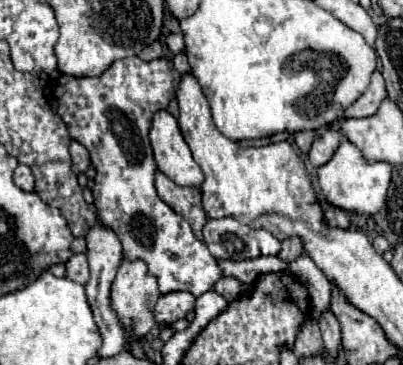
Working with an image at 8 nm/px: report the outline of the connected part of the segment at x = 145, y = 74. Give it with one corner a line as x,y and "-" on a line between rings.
138,56
116,60
102,76
94,78
74,78
62,74
54,82
54,96
58,100
58,114
64,120
70,140
84,144
90,152
92,166
96,170
94,178
94,206
102,224
112,228
124,248
124,258
128,260
144,260
148,264
148,272
158,278
158,286
162,294
186,290
194,296
202,296
204,292
212,290
212,286
222,278
222,272
214,260
214,256
200,246
200,240
194,236
192,226
178,216
166,202
158,198
154,176
156,176
156,162
150,148
150,122
152,116
160,108
168,108
170,100
174,98
174,82
168,60
154,60
144,62

